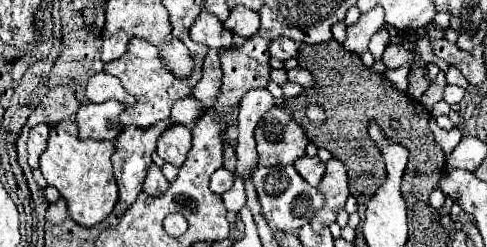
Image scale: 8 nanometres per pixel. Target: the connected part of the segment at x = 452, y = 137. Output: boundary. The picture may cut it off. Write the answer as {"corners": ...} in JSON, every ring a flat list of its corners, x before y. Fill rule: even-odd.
{"corners":[[432,119,430,121,430,129,432,129,432,133,434,133,434,137,436,137,436,141,440,143,440,147,442,147,442,151,444,151,444,155,448,155,458,143,460,143,460,139,462,139,462,129,460,127,452,127,450,131,444,131,444,129,440,129,438,125,436,125,436,121]]}

